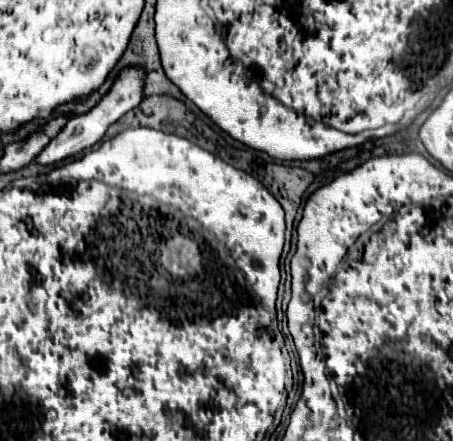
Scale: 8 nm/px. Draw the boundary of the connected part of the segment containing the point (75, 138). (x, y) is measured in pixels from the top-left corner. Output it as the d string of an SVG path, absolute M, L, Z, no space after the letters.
M140 67L124 69L124 71L118 75L118 79L114 81L110 93L106 93L106 95L102 97L102 101L100 101L90 113L70 119L70 121L62 127L62 131L34 157L34 163L38 163L38 165L58 163L58 161L62 161L62 159L66 159L66 157L72 157L72 155L76 155L76 153L92 147L94 143L98 143L98 141L104 137L106 129L108 129L114 121L118 121L124 113L128 113L130 109L134 109L134 107L142 101L142 89L144 89L142 81L144 81L144 71L142 71Z

